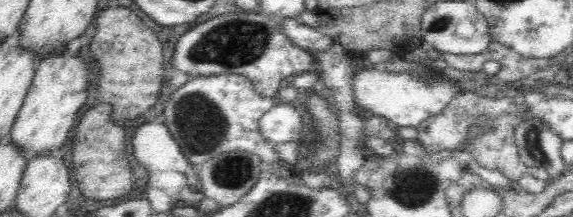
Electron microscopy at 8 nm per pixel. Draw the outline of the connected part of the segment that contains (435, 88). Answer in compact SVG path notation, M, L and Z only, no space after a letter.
M382 67L360 69L353 76L353 95L362 108L383 116L401 128L419 128L425 120L443 112L451 99L462 94L448 80L427 82L416 74L389 74Z

